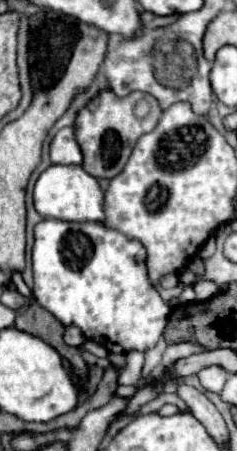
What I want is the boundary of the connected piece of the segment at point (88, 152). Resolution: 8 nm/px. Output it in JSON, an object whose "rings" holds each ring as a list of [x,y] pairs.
{"rings":[[[109,89],[103,95],[95,95],[87,107],[83,107],[75,119],[77,141],[83,151],[83,169],[95,179],[113,179],[119,175],[137,143],[137,139],[149,133],[161,117],[159,103],[147,93],[131,93],[119,99]]]}

